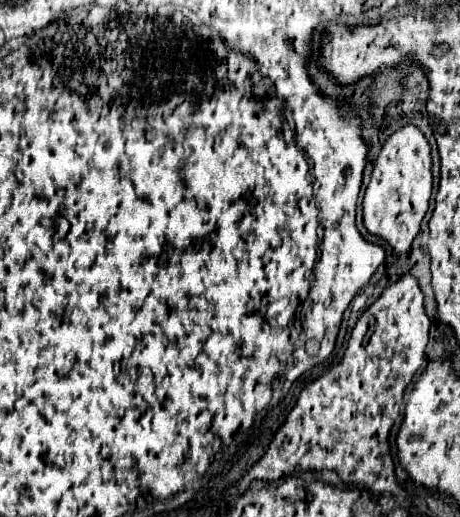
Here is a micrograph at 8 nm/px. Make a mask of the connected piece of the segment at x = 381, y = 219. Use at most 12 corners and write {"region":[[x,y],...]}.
{"region":[[393,132],[363,198],[365,228],[409,252],[431,196],[431,148]]}

